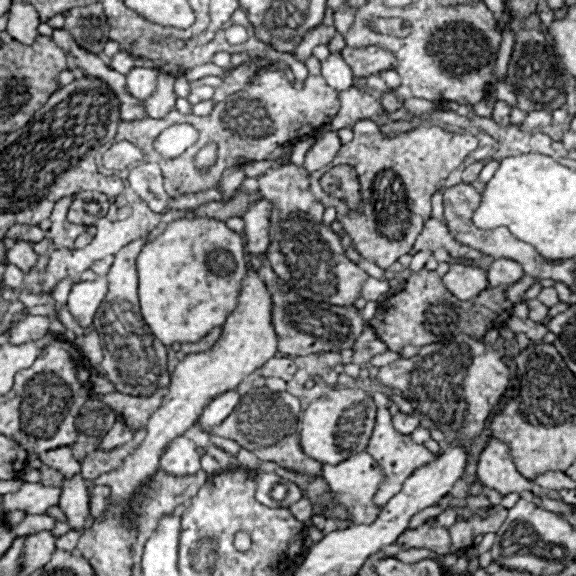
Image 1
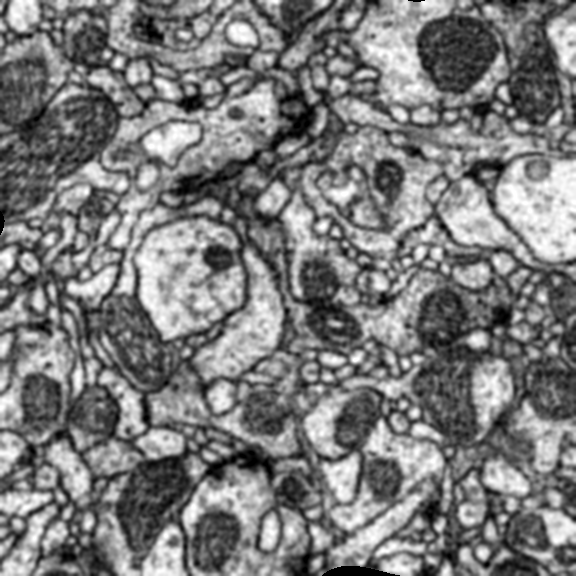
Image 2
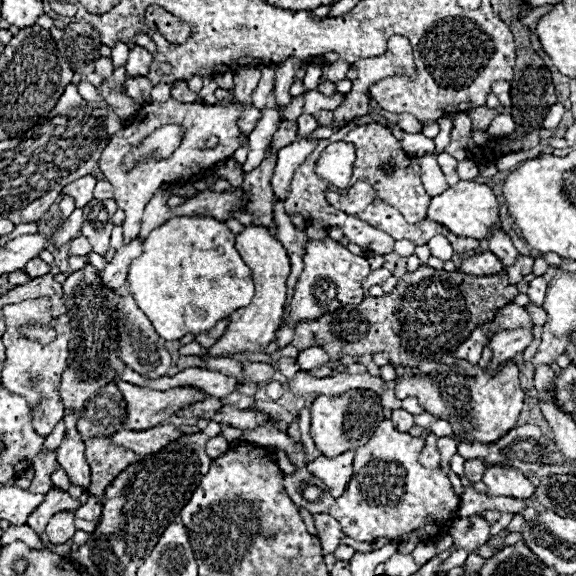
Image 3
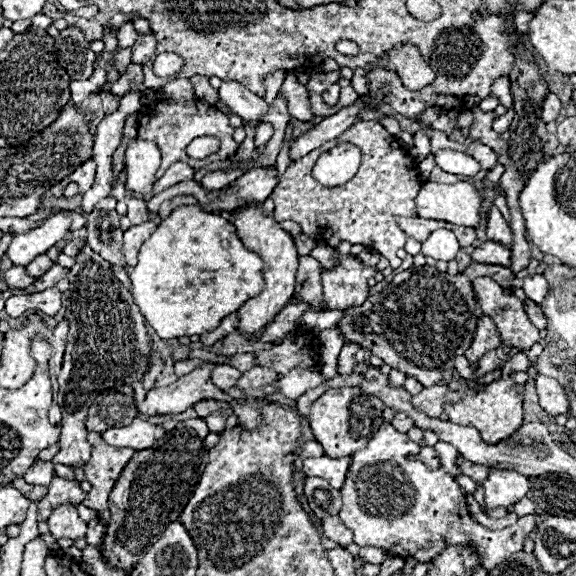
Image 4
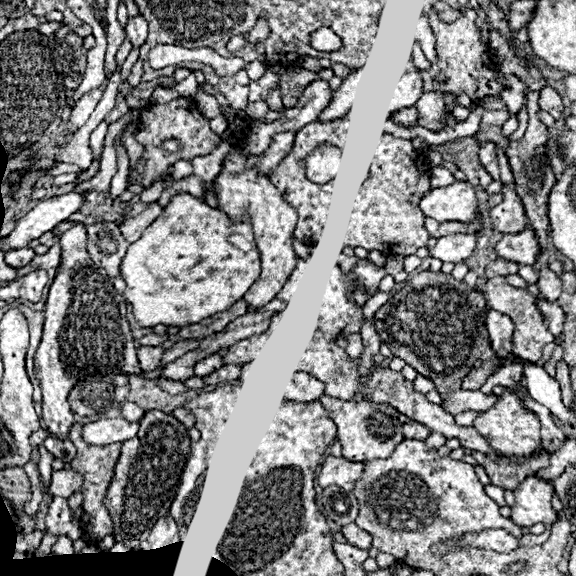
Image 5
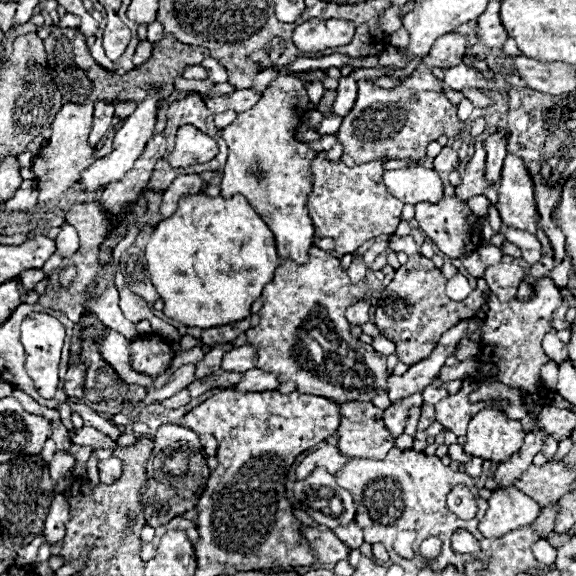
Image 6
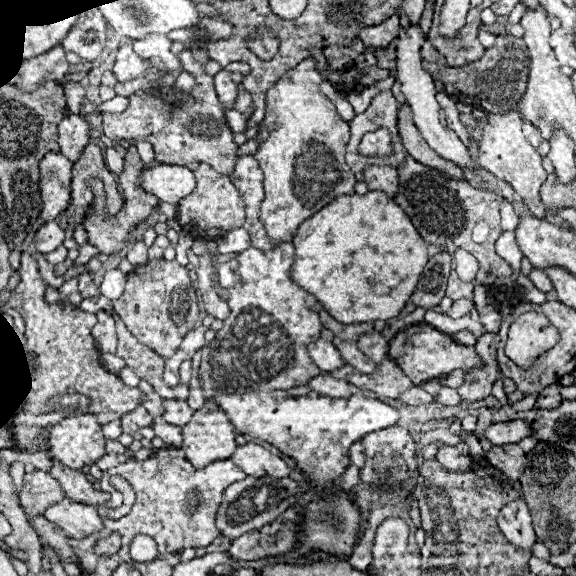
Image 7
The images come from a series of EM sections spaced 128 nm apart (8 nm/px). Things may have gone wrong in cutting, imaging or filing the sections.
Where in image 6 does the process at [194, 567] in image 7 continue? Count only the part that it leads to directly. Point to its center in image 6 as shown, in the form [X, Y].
[394, 575]

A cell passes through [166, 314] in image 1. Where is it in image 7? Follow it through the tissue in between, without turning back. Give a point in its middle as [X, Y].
[361, 258]

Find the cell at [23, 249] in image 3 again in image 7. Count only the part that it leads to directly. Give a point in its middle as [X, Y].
[416, 85]

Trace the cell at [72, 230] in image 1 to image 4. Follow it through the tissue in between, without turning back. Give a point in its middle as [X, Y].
[84, 176]

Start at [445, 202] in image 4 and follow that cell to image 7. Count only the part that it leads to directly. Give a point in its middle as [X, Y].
[169, 183]

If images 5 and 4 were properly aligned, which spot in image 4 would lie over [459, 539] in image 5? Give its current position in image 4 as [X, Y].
[436, 531]

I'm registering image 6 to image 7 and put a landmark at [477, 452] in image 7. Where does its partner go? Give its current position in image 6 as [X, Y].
[98, 452]

